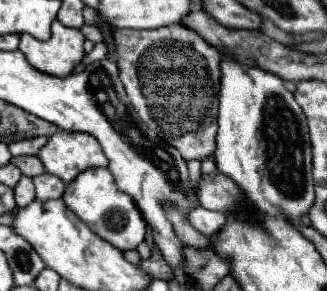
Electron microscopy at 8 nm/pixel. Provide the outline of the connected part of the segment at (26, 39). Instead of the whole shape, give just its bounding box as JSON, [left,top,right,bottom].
[19,20,85,78]

